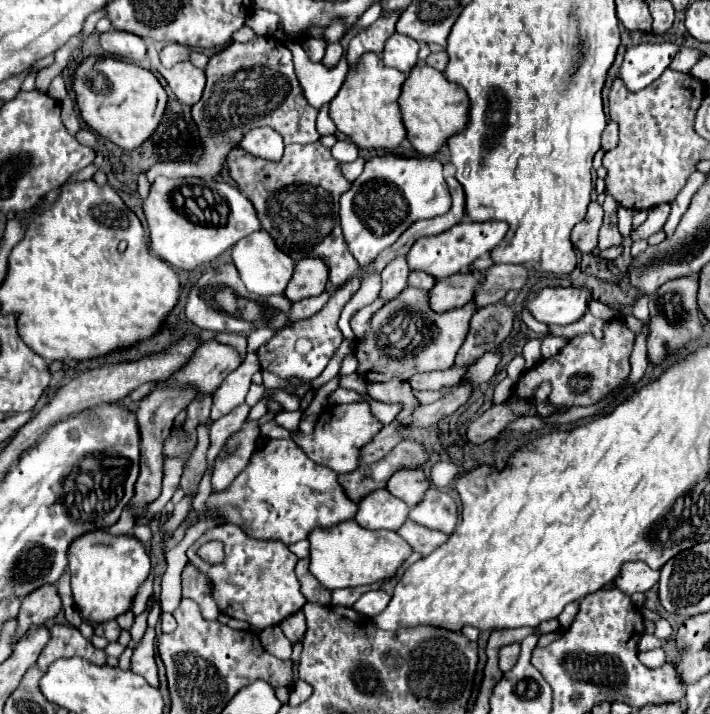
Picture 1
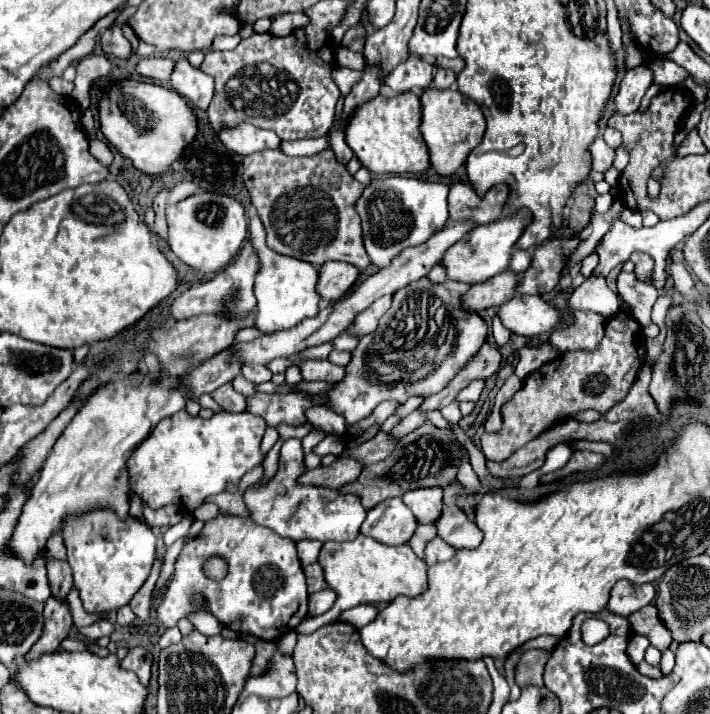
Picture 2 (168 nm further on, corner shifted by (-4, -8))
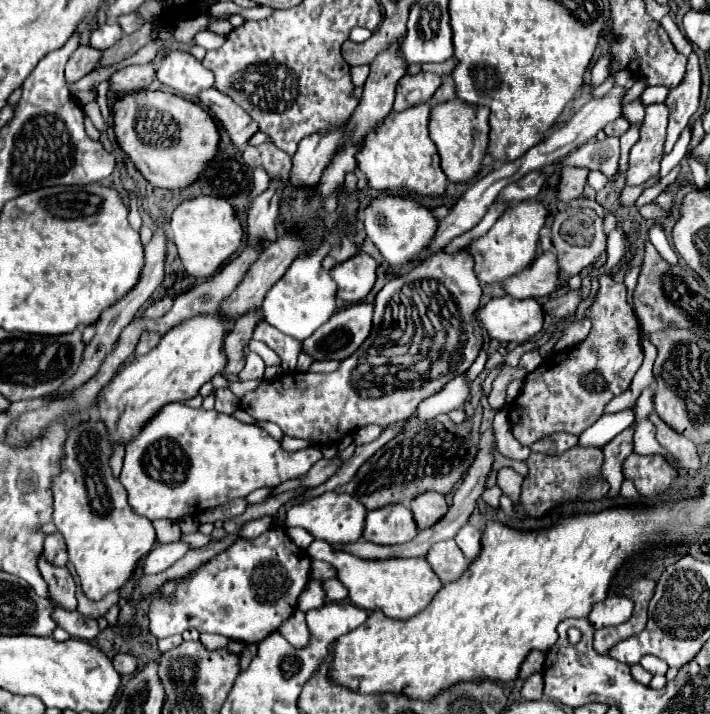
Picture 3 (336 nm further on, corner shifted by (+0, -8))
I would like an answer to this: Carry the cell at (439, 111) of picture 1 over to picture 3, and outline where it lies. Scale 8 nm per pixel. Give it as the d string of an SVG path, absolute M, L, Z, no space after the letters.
M458 98L448 100L448 102L440 102L432 108L430 124L428 124L430 138L438 148L440 166L452 182L468 182L478 172L480 162L486 152L486 146L488 146L488 132L490 132L488 116L490 116L488 107L472 106L472 104L466 104Z

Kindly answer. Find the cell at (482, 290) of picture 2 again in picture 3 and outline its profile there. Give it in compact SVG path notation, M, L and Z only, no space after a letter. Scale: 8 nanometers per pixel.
M538 254L526 270L504 280L504 292L514 298L540 298L556 292L556 254Z

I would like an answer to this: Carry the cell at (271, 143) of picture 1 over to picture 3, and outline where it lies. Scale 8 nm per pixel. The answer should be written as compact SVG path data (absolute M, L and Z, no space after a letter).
M216 88L200 92L200 104L222 124L234 146L244 146L258 132L258 124Z

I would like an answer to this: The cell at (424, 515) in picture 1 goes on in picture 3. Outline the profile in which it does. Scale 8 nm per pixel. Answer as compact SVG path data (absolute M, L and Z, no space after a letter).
M466 524L464 528L458 530L454 540L468 560L474 560L478 556L478 552L480 552L480 530L478 528Z

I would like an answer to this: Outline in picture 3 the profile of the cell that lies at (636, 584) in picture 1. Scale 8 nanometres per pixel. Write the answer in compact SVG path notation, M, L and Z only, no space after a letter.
M610 596L608 600L604 600L604 602L596 604L596 608L592 608L588 620L598 630L598 628L616 626L616 624L622 624L622 622L630 620L632 612L634 612L634 602L630 598Z

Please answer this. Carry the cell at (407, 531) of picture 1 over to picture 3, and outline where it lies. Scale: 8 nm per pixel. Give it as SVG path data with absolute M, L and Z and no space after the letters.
M454 540L434 544L430 548L430 552L426 554L426 560L442 582L456 580L460 576L460 572L464 572L464 568L468 568L468 560L464 558L464 554L460 552L460 548L456 546Z

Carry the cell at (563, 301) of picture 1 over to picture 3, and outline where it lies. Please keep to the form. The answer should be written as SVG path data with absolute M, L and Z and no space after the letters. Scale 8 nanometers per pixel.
M502 296L484 306L480 320L492 338L500 342L524 344L542 330L544 312L534 298L518 300Z

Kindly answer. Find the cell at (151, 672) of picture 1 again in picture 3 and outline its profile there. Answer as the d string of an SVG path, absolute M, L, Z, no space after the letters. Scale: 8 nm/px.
M120 652L112 658L112 664L120 674L134 674L134 670L138 668L138 658L130 652Z

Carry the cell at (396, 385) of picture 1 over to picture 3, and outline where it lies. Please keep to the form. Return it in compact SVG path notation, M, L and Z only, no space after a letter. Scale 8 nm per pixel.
M492 486L492 488L486 488L484 492L482 492L482 500L486 502L486 504L490 504L490 506L494 506L494 508L498 508L500 506L500 496L502 496L502 490L498 488L498 486Z

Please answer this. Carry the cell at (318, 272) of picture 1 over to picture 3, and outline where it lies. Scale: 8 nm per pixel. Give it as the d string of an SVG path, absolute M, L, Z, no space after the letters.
M358 254L342 264L336 264L330 270L330 276L338 286L336 298L344 304L354 304L364 300L372 290L376 282L376 262L366 254Z

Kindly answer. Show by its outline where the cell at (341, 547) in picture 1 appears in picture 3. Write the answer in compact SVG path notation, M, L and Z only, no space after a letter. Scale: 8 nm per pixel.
M314 540L308 548L312 560L324 560L336 568L338 580L348 588L352 604L364 610L382 610L390 618L410 618L424 610L442 582L426 562L426 558L388 558L388 560L364 560L350 552L336 550L324 540Z

